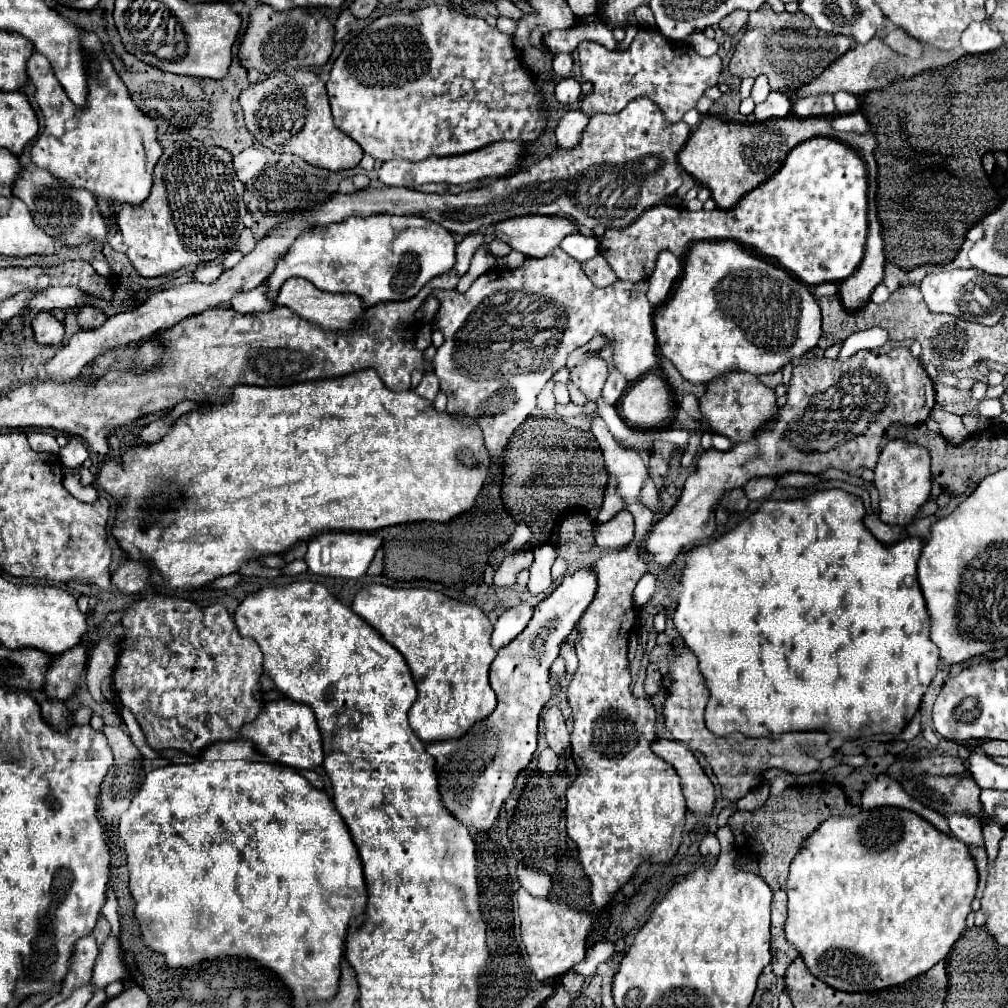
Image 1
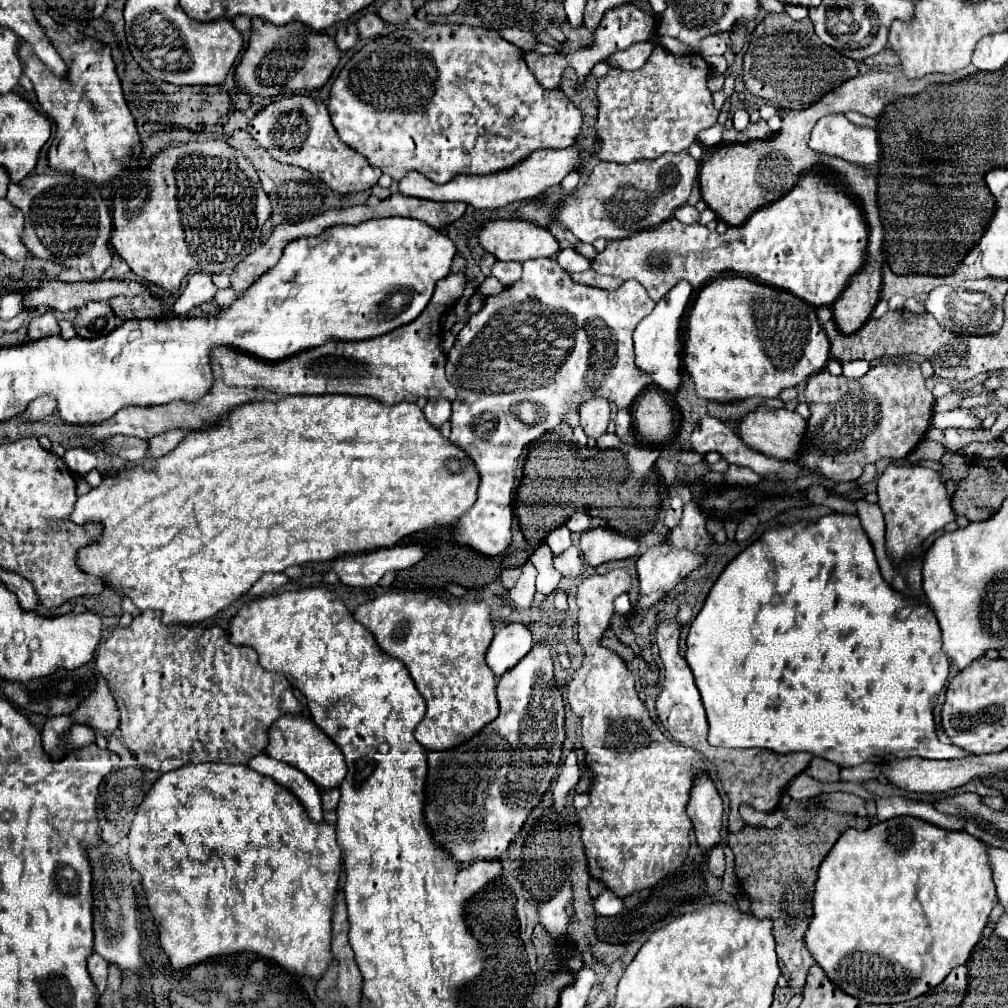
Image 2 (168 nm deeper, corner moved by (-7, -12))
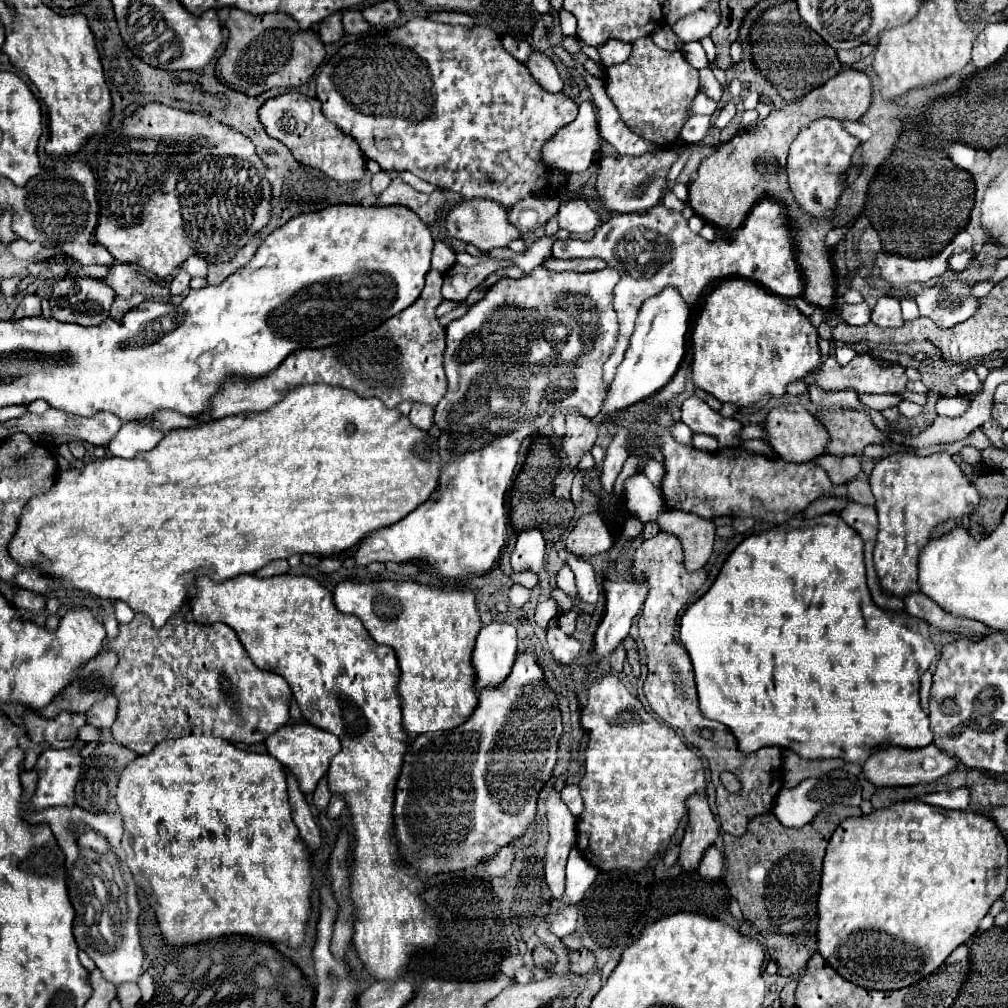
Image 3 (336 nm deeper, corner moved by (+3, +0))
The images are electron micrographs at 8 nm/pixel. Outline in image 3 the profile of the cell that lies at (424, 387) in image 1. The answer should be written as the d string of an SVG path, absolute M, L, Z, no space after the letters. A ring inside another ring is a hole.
M416 402L410 410L410 416L414 426L422 428L422 430L428 430L432 426L432 418L434 418L434 406L430 404L422 404L422 402Z

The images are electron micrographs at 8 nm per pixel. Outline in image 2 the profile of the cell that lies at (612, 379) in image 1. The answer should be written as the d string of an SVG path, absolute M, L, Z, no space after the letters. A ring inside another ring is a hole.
M628 410L616 412L616 436L622 440L632 430L632 414Z

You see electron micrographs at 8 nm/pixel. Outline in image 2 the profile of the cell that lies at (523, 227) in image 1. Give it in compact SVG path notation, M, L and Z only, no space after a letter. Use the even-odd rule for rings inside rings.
M498 218L484 222L482 228L478 230L478 244L486 252L496 256L496 260L516 260L516 262L526 262L530 258L542 258L542 256L554 258L560 252L556 238L548 230L520 218Z

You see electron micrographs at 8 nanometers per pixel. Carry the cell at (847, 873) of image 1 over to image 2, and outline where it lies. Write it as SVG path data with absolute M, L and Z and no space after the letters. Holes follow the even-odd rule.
M898 816L898 818L890 818L886 822L874 824L868 830L848 828L838 838L838 842L834 844L834 848L830 850L830 854L826 856L826 860L822 862L822 866L818 870L816 892L814 892L814 918L810 920L810 926L806 932L806 946L812 952L812 956L816 958L816 962L822 966L822 970L828 974L828 978L838 988L842 988L846 994L850 994L858 1000L864 1000L864 1002L872 1002L872 1004L906 1002L906 1000L912 1000L912 998L918 998L918 996L930 992L950 974L952 968L966 964L966 960L970 958L970 952L974 950L976 942L982 936L982 930L988 924L990 912L996 902L998 902L998 894L994 890L992 870L990 870L990 864L986 858L986 844L982 840L966 834L964 830L960 830L960 832L944 830L944 828L934 826L920 818Z

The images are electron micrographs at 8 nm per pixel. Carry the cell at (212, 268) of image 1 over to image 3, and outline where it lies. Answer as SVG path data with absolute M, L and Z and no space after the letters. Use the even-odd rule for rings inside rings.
M180 268L180 270L176 272L172 284L170 284L170 294L172 294L172 296L180 296L184 290L188 290L190 278L192 278L192 276L190 276L184 268Z

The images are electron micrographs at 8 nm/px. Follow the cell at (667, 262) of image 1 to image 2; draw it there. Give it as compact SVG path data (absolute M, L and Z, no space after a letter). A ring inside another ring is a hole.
M678 282L658 304L656 308L636 326L634 330L634 348L636 348L636 366L648 374L650 384L658 386L664 392L674 394L682 382L682 318L692 298L690 282Z

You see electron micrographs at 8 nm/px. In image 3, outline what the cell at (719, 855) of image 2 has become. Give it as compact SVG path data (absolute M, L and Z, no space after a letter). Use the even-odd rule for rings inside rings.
M710 846L708 852L704 852L704 858L698 866L698 872L706 878L706 880L716 880L722 876L724 872L724 862L722 862L722 854L716 846Z

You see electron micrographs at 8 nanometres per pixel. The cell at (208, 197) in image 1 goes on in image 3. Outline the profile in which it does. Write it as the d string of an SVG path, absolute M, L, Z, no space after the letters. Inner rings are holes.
M146 104L144 108L140 108L134 116L124 120L124 132L122 130L114 130L114 132L106 132L100 134L96 138L92 138L88 142L88 146L80 152L80 160L84 160L96 174L96 182L98 182L98 204L100 204L100 218L98 218L98 226L96 226L96 240L110 250L110 254L118 260L118 262L134 262L142 268L146 268L148 272L156 274L158 278L166 278L174 268L178 268L188 256L196 254L200 258L204 258L208 264L212 262L220 262L220 260L232 260L234 254L252 238L256 236L266 224L268 224L268 216L270 216L270 184L266 180L266 168L262 164L262 160L256 156L254 144L242 136L240 132L232 130L226 124L220 124L218 120L212 118L204 118L198 114L190 114L184 110L176 110L164 104ZM142 186L158 186L154 192L146 194L142 198Z

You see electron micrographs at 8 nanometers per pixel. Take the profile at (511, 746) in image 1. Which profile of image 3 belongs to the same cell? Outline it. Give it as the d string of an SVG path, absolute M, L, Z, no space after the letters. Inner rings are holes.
M522 652L500 686L480 692L474 714L462 726L448 732L420 734L410 744L394 802L396 838L404 860L426 874L456 872L492 858L502 846L522 836L534 820L538 792L552 776L560 734L558 700L546 684L536 658L530 652Z

